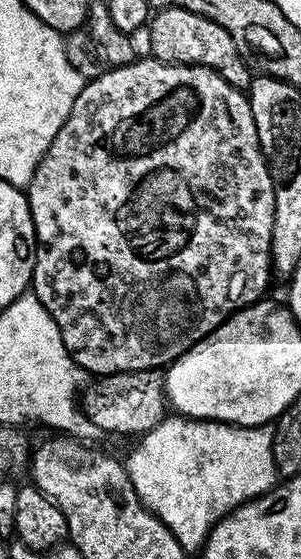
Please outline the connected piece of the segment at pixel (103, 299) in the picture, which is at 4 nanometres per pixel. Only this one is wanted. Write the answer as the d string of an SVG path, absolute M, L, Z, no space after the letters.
M153 55L136 59L127 65L116 65L107 68L106 72L98 78L87 80L82 86L80 95L76 95L76 103L72 103L72 111L68 111L68 119L64 119L64 127L56 131L56 139L48 147L48 151L40 159L36 171L32 175L29 185L25 186L26 201L30 205L30 214L34 220L34 240L37 242L34 251L34 279L32 291L40 299L40 303L52 315L56 327L60 331L60 339L64 339L64 347L70 358L75 361L78 368L90 375L109 375L112 373L128 373L144 371L145 369L159 369L169 366L184 351L192 348L197 341L204 339L213 329L220 327L220 323L227 321L236 311L240 311L249 305L255 305L263 300L266 288L272 278L272 266L270 263L270 244L272 243L272 219L274 218L274 184L270 178L270 169L266 166L266 157L262 154L260 139L256 131L256 123L252 119L252 107L250 98L245 92L232 87L214 69L203 65L169 65L163 61L157 61Z

